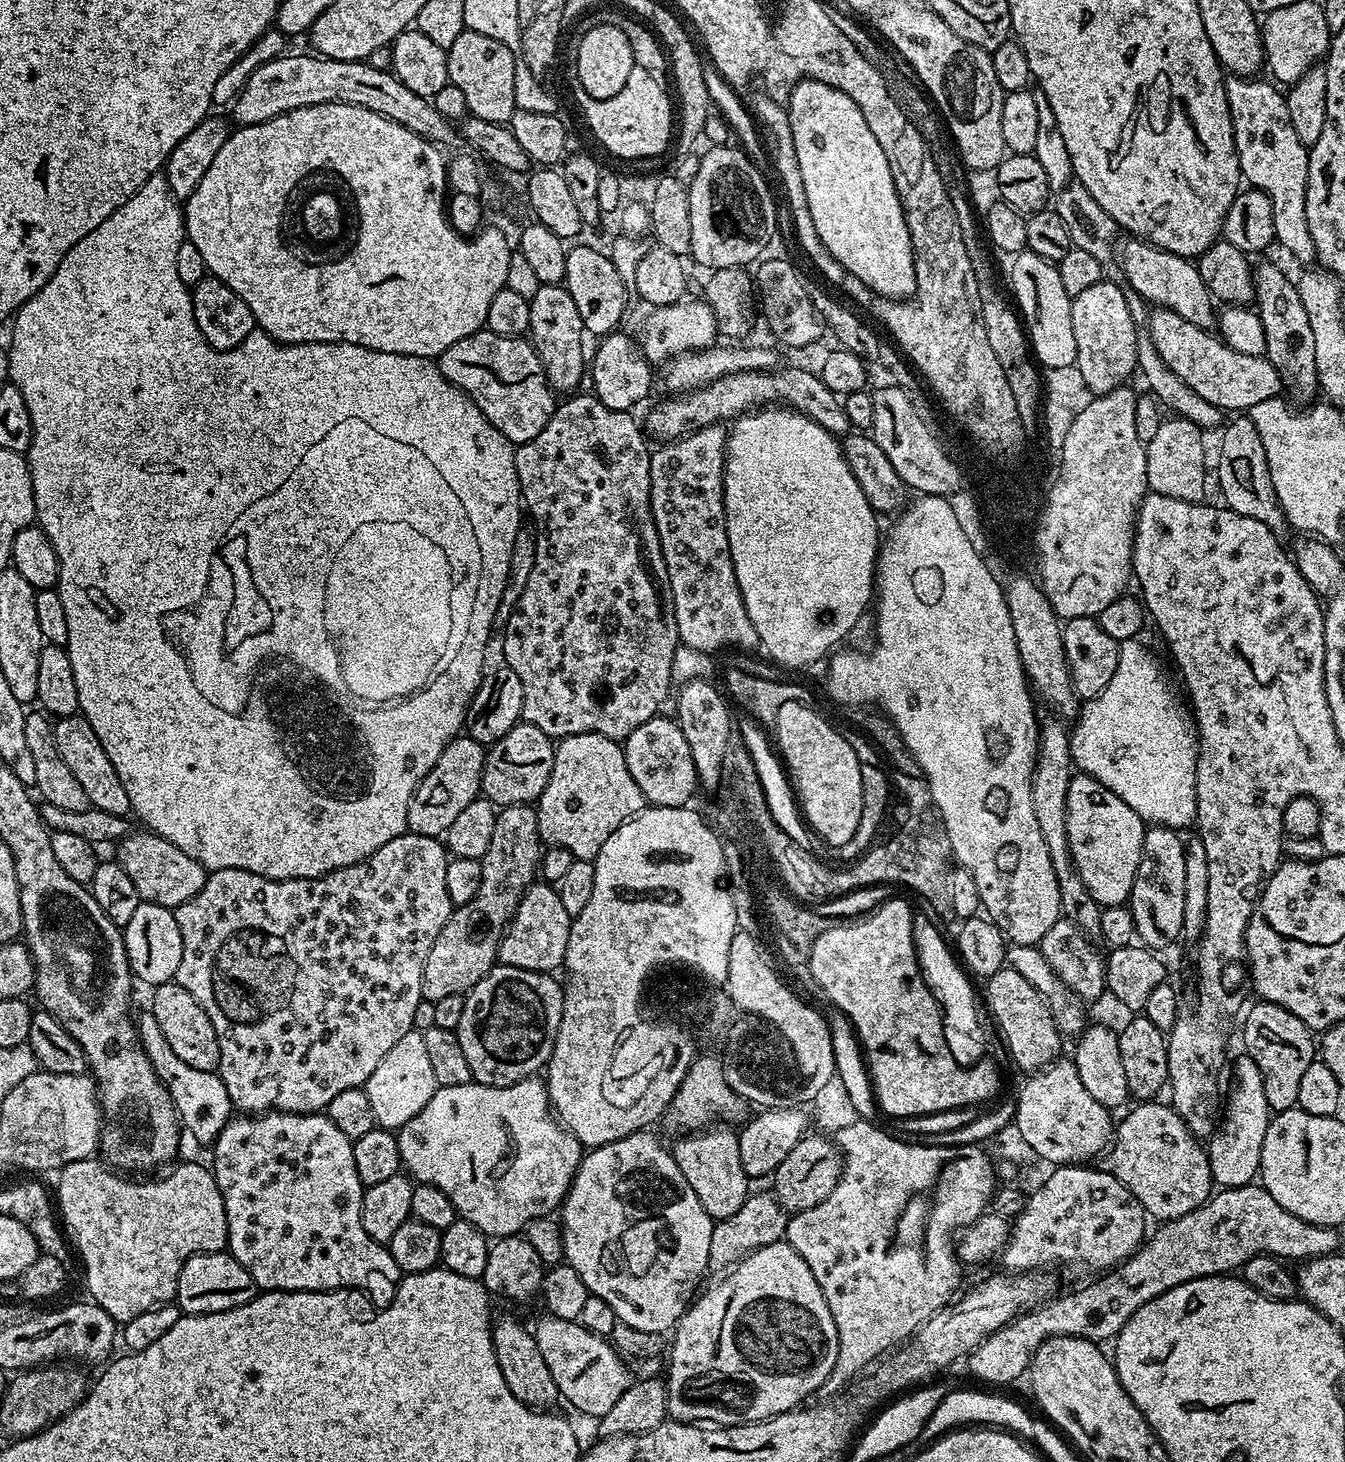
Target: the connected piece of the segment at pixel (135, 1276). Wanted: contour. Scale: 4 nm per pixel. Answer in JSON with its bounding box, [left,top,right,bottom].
[54,1158,228,1325]

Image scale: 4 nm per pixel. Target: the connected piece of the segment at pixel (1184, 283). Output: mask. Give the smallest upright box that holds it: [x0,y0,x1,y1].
[1118,238,1218,329]

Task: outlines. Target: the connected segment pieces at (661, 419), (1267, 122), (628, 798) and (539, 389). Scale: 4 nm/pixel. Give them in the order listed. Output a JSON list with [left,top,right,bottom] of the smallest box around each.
[[646,367,849,442],[1224,75,1316,266],[535,732,646,861],[438,330,558,446]]

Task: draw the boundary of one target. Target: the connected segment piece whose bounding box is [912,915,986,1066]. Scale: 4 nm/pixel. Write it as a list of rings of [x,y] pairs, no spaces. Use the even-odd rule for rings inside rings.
[[[917,915],[912,921],[912,933],[916,939],[916,958],[920,961],[920,971],[928,981],[928,987],[936,996],[944,1017],[944,1037],[950,1054],[965,1066],[971,1066],[978,1060],[985,1059],[984,1028],[980,1025],[980,1016],[976,1013],[978,992],[972,989],[973,981],[969,973],[958,963],[953,949],[940,937],[940,932],[927,920]]]

